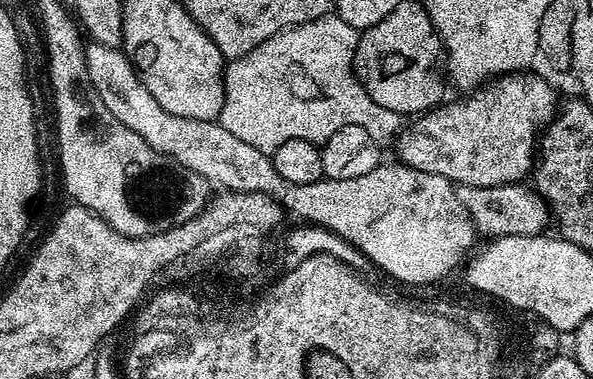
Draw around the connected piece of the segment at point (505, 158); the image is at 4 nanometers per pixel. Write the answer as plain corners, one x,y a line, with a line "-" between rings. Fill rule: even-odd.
525,72
507,73
475,88
459,101
445,103
421,114
405,126
396,138
397,160
416,171
428,171
454,182
455,186
496,187
523,180
536,165
540,134
554,120
560,108
560,96
542,77
526,77

